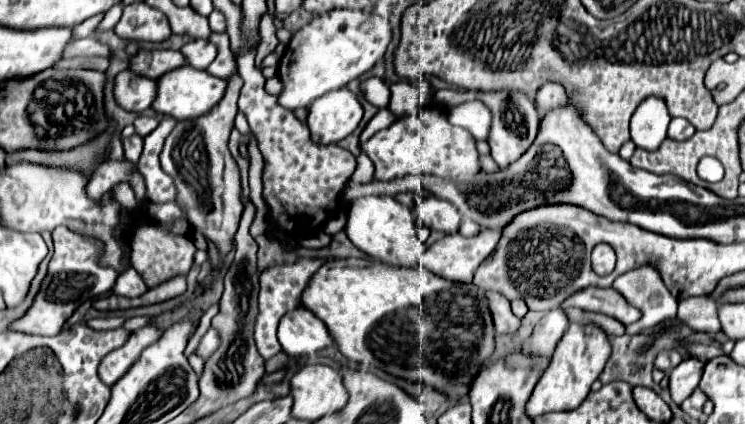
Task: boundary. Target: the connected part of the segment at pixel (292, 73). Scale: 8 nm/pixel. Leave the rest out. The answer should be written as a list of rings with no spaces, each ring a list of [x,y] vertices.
[[[336,8],[326,14],[314,16],[286,46],[278,64],[278,78],[284,84],[278,102],[288,108],[308,108],[316,98],[344,88],[364,72],[368,72],[378,60],[384,58],[392,42],[392,26],[388,16],[376,10],[344,10]]]

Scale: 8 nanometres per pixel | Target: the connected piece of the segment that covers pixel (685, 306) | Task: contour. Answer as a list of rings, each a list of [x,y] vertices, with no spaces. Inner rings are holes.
[[[686,298],[678,304],[678,318],[686,326],[698,332],[716,333],[721,331],[721,324],[716,312],[716,302],[712,298]]]

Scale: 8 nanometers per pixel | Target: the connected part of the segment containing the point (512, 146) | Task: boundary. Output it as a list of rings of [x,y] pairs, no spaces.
[[[444,88],[444,90],[438,90],[436,92],[436,102],[444,104],[448,108],[452,108],[456,104],[462,104],[466,100],[472,100],[472,98],[478,98],[486,106],[490,106],[490,110],[494,114],[492,130],[490,130],[490,138],[488,138],[488,144],[490,144],[490,150],[492,150],[492,158],[496,160],[496,164],[500,168],[510,166],[536,140],[540,116],[538,116],[538,110],[536,110],[534,102],[528,96],[524,96],[524,94],[518,94],[518,92],[508,94],[508,92],[502,92],[502,90],[494,90],[494,92],[472,92],[472,90],[462,90],[462,88]]]

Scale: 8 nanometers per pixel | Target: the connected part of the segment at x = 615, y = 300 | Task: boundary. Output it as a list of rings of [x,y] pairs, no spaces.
[[[586,288],[570,296],[562,308],[576,306],[588,312],[600,312],[620,320],[622,324],[632,324],[640,318],[640,310],[628,304],[628,300],[614,288]]]

